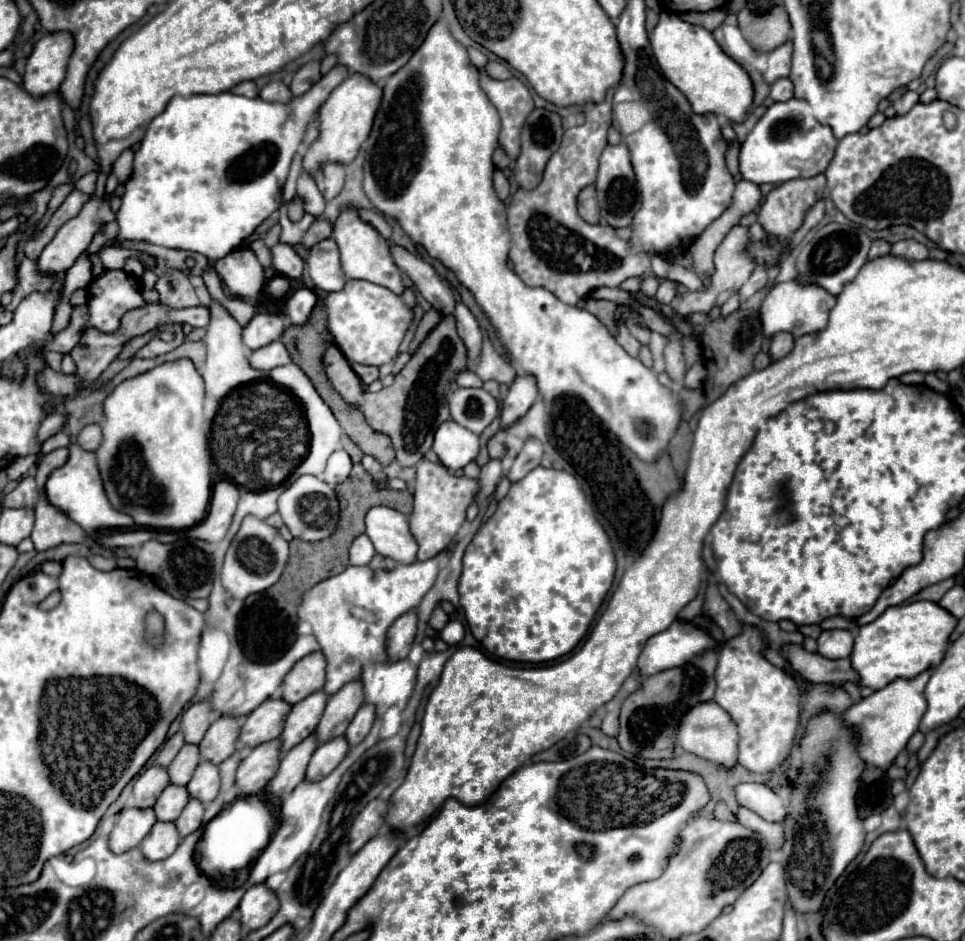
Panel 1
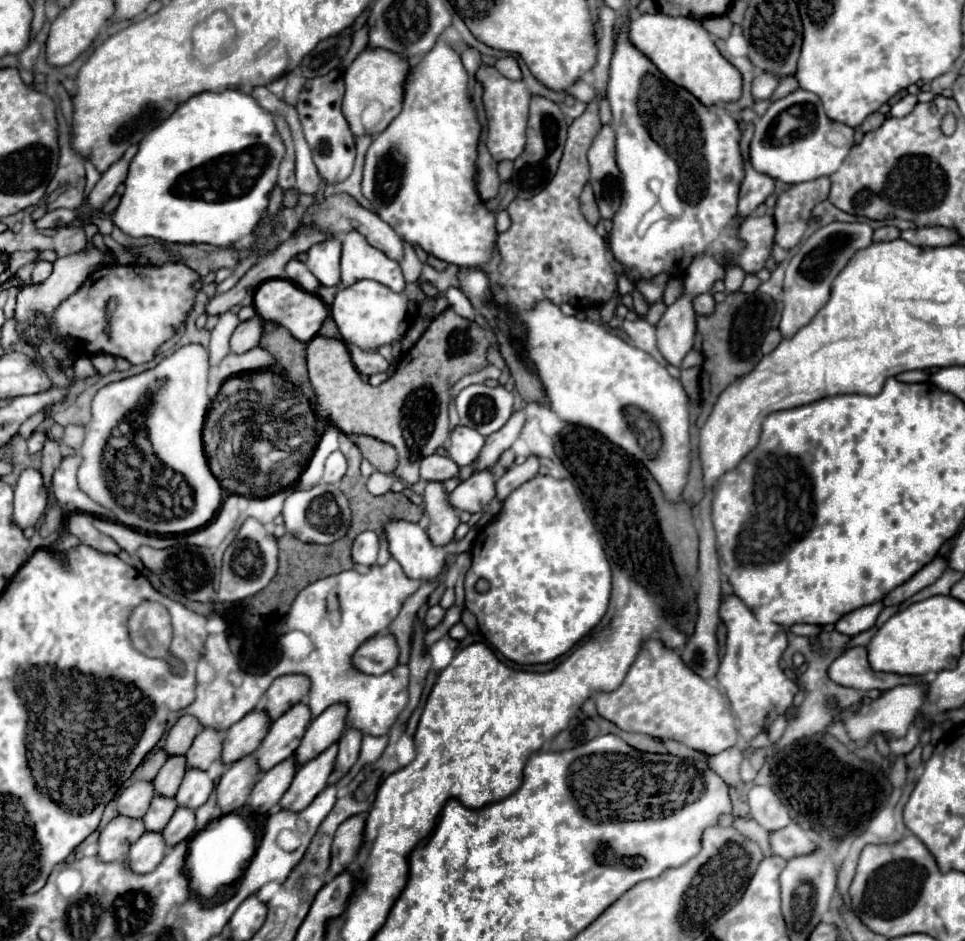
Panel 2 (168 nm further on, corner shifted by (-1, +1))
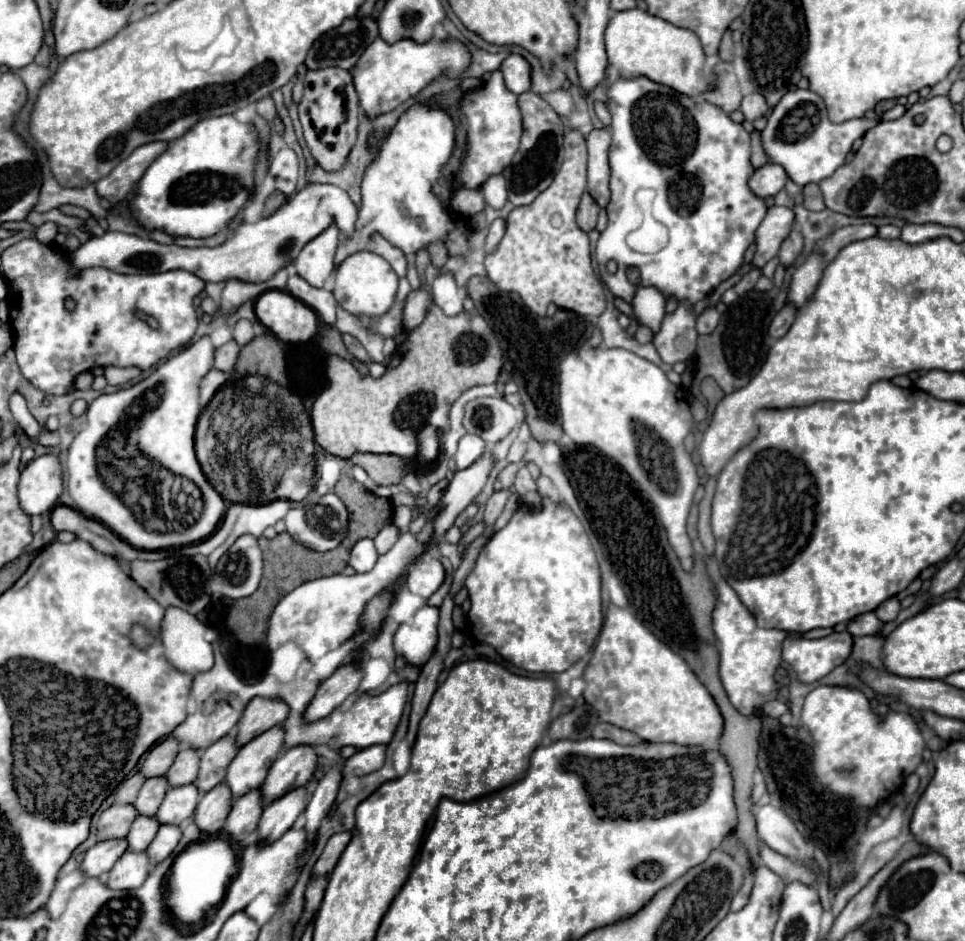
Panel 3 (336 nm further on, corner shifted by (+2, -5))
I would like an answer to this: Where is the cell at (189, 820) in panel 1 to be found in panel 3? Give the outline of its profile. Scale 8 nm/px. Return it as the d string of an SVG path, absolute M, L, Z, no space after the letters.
M161 826L159 832L157 832L157 836L153 838L153 842L147 848L151 864L159 864L167 856L171 856L171 852L179 844L181 836L183 836L183 832L181 832L179 826Z

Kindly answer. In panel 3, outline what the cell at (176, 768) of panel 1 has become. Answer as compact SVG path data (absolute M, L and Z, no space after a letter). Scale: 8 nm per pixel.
M165 776L163 778L149 778L143 784L143 788L141 788L141 792L139 792L139 796L137 796L133 806L143 816L155 816L155 810L159 810L167 790L169 790L169 786L167 786Z

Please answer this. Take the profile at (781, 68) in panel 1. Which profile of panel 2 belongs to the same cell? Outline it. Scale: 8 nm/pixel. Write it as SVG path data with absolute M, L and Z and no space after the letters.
M770 74L756 76L754 82L752 82L752 96L754 96L754 100L770 100L770 96L776 90L778 82L780 80L776 76L770 76Z

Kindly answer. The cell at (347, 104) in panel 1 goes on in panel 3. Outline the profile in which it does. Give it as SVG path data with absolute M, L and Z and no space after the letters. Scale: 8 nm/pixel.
M381 38L371 42L367 50L361 54L355 70L349 70L355 82L355 90L359 94L359 106L365 116L375 120L381 114L387 114L417 96L435 76L441 72L449 72L451 76L459 76L469 64L469 52L459 42L435 42L429 40L425 44L417 44L413 40L399 40L395 44L385 44Z

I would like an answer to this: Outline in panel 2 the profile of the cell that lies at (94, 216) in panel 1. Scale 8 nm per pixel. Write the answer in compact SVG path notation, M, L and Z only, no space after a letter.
M136 144L130 146L130 148L126 150L126 154L124 154L118 162L114 162L114 164L102 174L102 178L98 180L98 184L92 188L92 192L90 192L90 196L88 196L88 206L96 208L96 210L102 208L102 204L104 204L104 202L116 192L116 188L124 182L124 178L126 178L126 174L128 174L130 160L134 158L136 152L138 152L138 146L136 146Z

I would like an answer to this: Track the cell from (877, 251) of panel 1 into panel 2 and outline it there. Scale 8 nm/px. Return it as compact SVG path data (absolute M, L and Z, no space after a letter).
M882 226L874 232L874 242L890 242L900 238L900 230L896 226Z

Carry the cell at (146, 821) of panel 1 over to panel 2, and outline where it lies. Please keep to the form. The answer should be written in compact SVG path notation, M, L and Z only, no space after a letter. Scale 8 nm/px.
M116 816L98 838L98 858L102 862L124 860L130 844L138 840L146 830L142 828L142 820L126 820L126 816Z

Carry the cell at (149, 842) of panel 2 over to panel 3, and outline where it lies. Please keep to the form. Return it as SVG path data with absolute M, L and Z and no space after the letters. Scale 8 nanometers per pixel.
M127 850L115 864L115 868L111 868L109 872L109 880L107 886L115 888L115 890L123 890L123 888L139 888L151 870L151 862L147 862L147 852L131 852Z

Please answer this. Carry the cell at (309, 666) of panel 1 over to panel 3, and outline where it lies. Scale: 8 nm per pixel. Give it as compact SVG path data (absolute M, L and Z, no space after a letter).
M259 696L253 698L247 704L247 708L235 728L237 744L243 746L249 740L263 734L265 730L269 730L277 724L283 724L287 714L289 714L289 706L287 706L287 702L283 702L279 698L259 698Z

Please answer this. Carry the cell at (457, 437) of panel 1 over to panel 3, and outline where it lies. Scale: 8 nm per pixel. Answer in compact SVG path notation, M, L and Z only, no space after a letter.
M465 434L461 440L459 440L459 448L457 448L457 454L455 454L455 464L457 464L457 470L463 470L467 468L469 464L473 464L481 452L487 450L487 444L475 436L475 434Z

